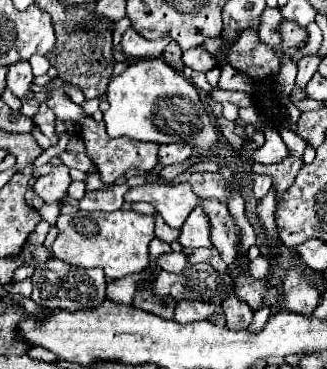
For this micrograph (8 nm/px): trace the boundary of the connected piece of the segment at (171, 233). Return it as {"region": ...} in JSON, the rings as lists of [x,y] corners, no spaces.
{"region":[[[156,213],[154,219],[156,219],[156,237],[158,237],[158,239],[162,239],[162,241],[166,241],[166,243],[172,243],[172,241],[178,239],[178,229],[168,227],[168,225],[164,223],[164,219],[162,219],[160,213]]]}

